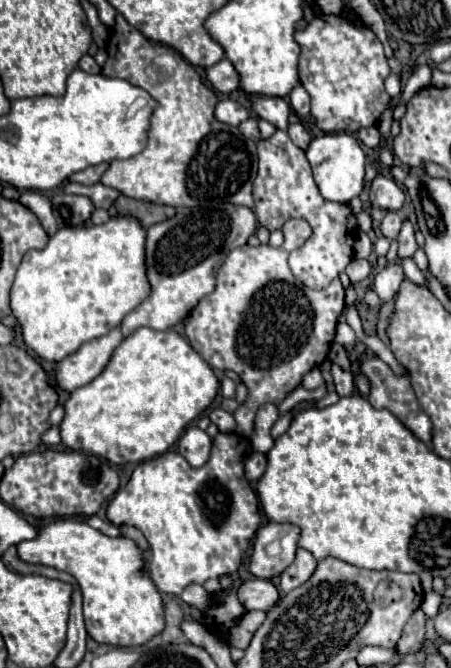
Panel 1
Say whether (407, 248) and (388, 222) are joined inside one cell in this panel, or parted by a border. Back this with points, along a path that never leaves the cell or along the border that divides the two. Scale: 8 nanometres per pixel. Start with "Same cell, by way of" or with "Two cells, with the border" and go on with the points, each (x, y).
Two cells, with the border (396, 241), (398, 233), (401, 231), (405, 217)

